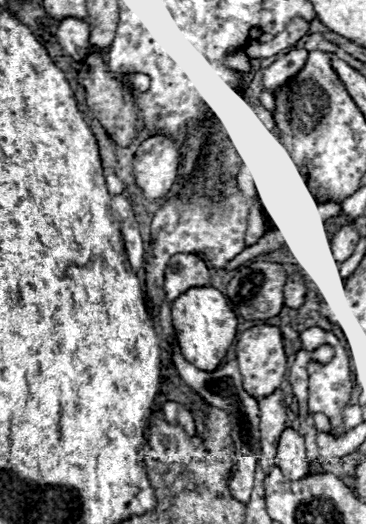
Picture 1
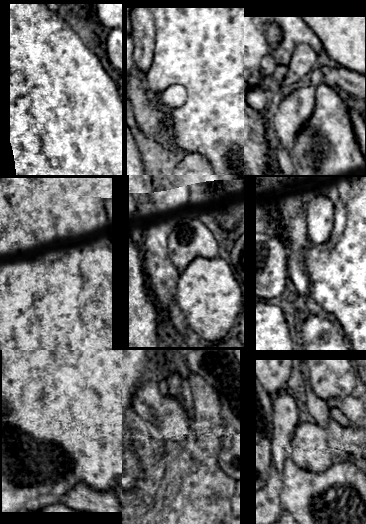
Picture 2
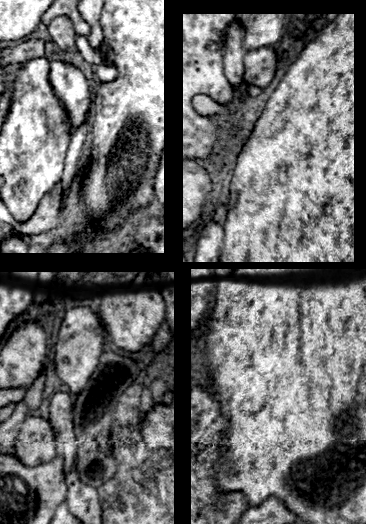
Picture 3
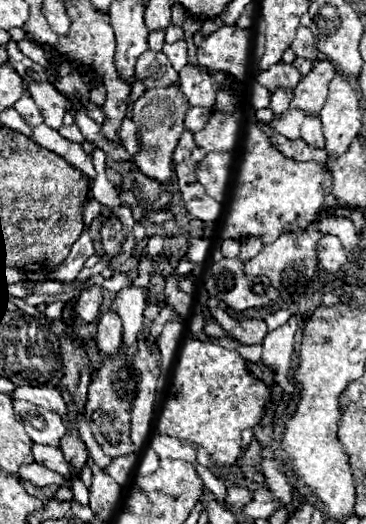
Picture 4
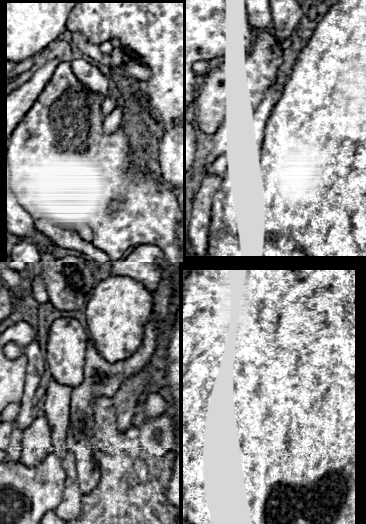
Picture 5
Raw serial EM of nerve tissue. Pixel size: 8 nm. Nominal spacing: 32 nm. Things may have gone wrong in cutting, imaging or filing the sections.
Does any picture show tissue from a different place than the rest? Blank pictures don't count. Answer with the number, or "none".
4

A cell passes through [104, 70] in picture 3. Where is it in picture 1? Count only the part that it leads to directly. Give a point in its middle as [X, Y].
[238, 63]

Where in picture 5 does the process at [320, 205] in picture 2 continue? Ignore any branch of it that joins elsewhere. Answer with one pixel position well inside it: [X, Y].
[26, 256]

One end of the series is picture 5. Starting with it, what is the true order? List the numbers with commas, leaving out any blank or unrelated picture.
5, 1, 2, 3

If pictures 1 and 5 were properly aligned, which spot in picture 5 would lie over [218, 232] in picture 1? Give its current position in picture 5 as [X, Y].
[115, 224]

